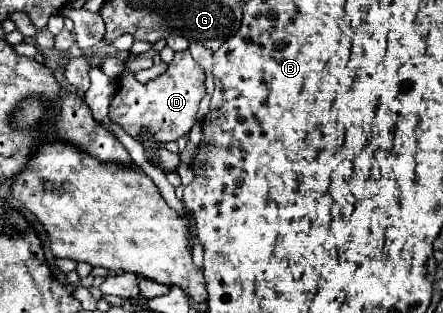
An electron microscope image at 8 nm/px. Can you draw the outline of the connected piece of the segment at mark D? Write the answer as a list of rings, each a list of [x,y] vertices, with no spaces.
[[[189,51],[175,53],[167,73],[149,83],[139,83],[133,75],[121,75],[119,89],[109,107],[109,119],[121,125],[135,139],[141,129],[149,129],[159,143],[177,141],[195,125],[199,103],[207,95],[205,77],[205,69],[191,57]]]

